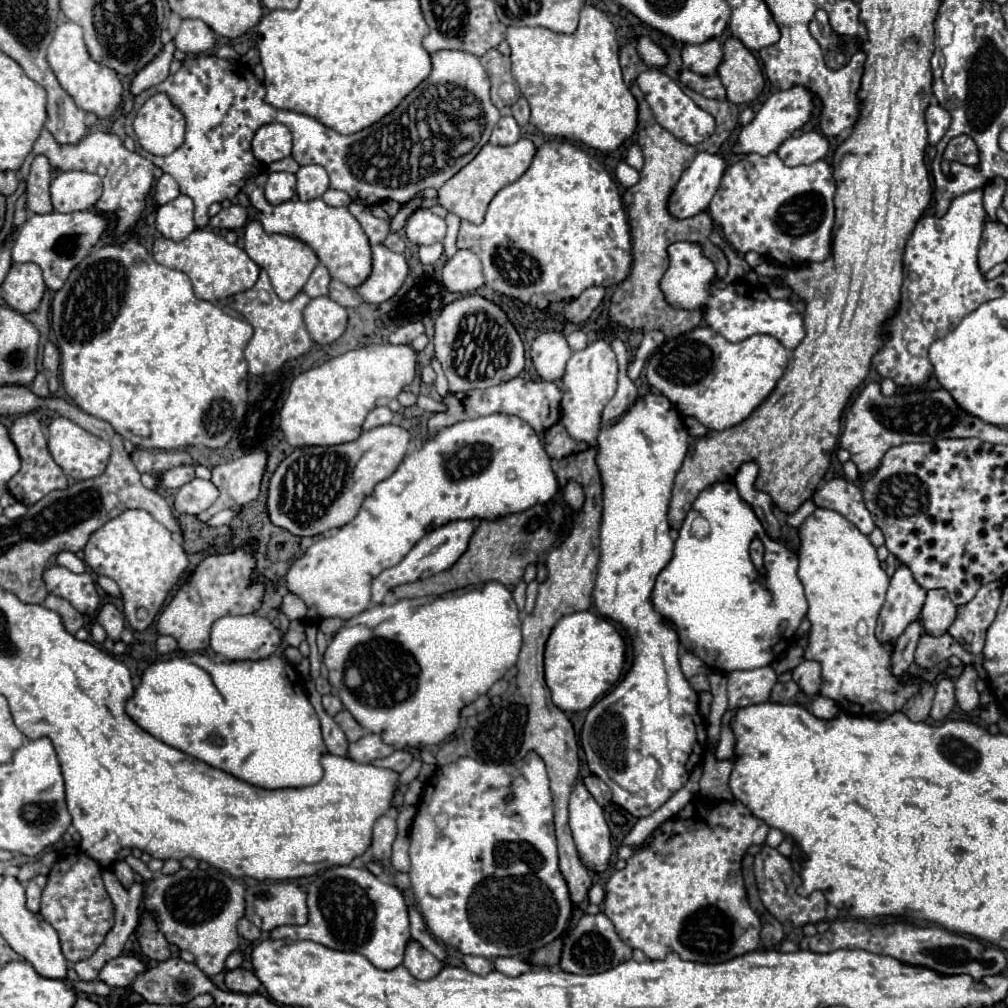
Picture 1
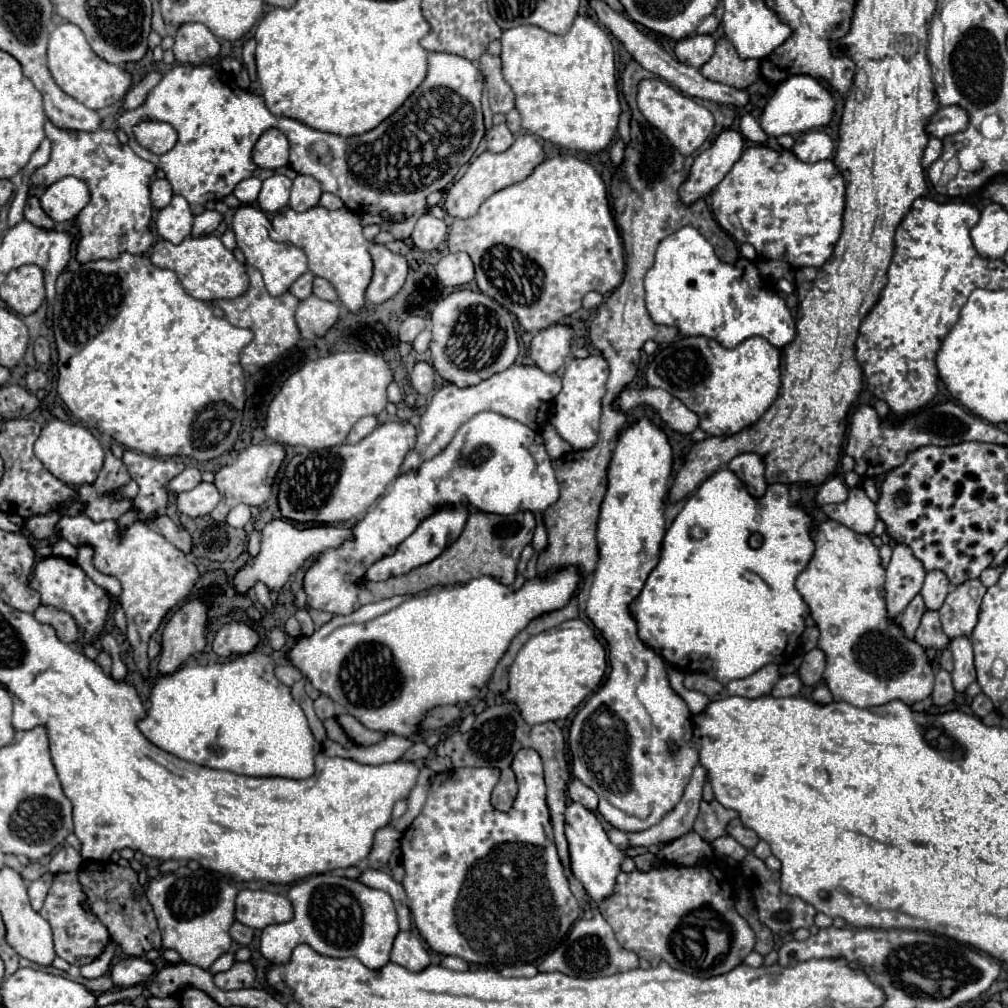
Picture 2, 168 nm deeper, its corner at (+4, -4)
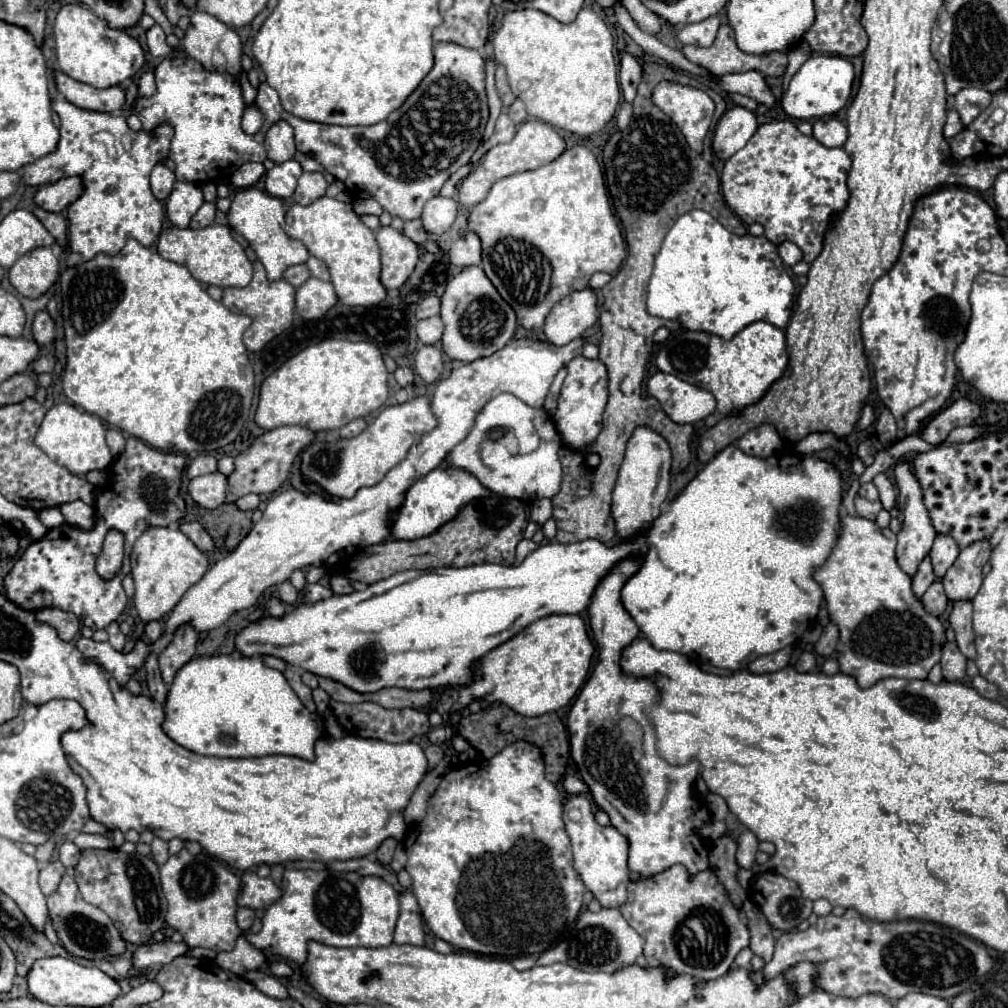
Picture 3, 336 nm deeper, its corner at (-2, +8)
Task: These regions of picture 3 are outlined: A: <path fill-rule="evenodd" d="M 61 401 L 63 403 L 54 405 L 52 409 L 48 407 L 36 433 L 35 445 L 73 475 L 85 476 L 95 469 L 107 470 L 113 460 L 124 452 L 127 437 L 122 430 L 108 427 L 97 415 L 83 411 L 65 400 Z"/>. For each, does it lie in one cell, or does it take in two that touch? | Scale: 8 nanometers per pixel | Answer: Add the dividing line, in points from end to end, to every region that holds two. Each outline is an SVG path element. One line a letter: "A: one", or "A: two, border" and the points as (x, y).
A: two, border (108, 427), (104, 434), (105, 442), (109, 451), (116, 458)

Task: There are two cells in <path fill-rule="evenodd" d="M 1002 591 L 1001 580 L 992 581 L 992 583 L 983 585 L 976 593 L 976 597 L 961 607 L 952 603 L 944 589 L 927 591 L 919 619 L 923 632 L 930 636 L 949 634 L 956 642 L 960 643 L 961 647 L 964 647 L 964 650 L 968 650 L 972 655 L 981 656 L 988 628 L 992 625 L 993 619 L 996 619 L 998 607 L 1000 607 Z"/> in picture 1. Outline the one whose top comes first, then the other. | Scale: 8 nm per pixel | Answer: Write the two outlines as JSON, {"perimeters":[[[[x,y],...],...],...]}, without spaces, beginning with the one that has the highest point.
{"perimeters":[[[[1001,580],[992,581],[983,585],[972,601],[957,607],[956,620],[948,628],[948,634],[972,655],[981,656],[983,652],[985,636],[996,619],[1002,591]]],[[[944,589],[927,591],[919,619],[925,634],[930,636],[948,634],[948,628],[952,626],[956,616],[957,606],[952,603]]]]}

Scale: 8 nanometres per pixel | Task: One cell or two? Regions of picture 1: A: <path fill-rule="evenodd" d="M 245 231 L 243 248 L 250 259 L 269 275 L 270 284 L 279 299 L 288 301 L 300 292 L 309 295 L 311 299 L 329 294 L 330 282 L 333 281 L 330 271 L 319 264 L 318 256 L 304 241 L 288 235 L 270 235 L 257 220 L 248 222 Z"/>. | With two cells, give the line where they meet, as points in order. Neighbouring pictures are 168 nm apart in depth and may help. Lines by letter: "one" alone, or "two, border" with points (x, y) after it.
A: two, border (319, 264), (308, 276), (303, 285), (303, 291)

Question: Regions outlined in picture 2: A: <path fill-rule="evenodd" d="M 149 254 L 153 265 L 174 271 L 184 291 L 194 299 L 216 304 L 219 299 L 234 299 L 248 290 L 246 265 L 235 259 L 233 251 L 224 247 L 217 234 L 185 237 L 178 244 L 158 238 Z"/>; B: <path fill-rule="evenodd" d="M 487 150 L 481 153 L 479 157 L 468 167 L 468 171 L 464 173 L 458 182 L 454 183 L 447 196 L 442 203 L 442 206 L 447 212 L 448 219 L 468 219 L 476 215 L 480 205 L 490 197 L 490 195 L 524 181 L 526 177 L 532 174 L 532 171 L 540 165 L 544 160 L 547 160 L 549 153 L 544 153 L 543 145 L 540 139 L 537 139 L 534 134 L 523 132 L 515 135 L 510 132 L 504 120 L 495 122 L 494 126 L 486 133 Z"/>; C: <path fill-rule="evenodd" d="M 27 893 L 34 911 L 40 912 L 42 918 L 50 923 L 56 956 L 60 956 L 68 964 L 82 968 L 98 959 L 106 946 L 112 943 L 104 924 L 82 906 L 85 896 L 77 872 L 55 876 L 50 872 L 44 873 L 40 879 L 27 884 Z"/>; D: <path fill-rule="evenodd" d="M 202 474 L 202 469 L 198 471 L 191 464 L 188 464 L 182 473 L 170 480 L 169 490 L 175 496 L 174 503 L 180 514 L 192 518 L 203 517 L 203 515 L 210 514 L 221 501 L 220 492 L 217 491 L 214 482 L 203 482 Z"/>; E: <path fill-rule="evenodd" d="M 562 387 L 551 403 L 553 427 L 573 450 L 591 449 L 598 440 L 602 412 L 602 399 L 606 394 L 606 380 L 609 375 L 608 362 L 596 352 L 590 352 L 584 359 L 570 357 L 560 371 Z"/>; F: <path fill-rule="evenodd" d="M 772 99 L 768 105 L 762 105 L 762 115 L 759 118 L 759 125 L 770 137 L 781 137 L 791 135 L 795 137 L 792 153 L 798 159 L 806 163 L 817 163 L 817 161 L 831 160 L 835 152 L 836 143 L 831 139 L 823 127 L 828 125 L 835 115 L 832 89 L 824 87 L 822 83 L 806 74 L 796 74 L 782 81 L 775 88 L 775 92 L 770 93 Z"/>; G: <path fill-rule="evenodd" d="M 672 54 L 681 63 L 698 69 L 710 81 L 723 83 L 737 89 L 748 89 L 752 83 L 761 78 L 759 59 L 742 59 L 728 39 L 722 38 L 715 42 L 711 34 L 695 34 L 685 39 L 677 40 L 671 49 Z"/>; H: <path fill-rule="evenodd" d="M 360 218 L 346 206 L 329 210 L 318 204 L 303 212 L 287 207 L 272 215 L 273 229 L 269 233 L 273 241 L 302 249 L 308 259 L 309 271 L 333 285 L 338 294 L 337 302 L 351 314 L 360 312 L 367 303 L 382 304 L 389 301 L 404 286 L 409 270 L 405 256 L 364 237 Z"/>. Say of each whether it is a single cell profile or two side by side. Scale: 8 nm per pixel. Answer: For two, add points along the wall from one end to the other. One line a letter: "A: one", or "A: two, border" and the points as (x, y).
A: one
B: two, border (516, 135), (513, 143), (502, 152), (490, 152), (487, 150)
C: two, border (54, 876), (47, 890), (43, 905), (39, 909), (40, 911)
D: two, border (202, 482), (188, 490), (174, 495)
E: one
F: two, border (822, 129), (810, 129), (794, 136)
G: two, border (715, 42), (713, 53), (698, 69)
H: two, border (371, 242), (368, 251), (372, 262), (372, 276), (364, 293), (365, 299), (368, 302)

